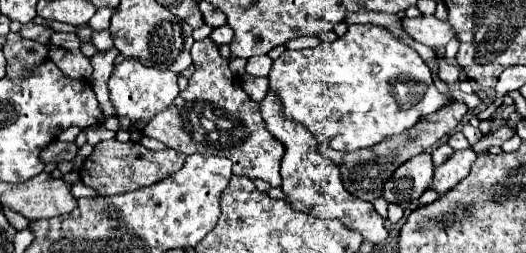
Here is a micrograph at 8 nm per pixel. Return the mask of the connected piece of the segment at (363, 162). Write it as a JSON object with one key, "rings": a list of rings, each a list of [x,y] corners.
{"rings":[[[454,101],[448,107],[442,107],[442,111],[436,111],[430,117],[422,119],[412,129],[406,129],[406,133],[394,135],[394,137],[390,137],[390,139],[370,147],[370,149],[360,149],[360,151],[354,151],[354,153],[338,153],[338,151],[330,149],[328,145],[320,145],[320,151],[326,157],[330,157],[330,161],[334,161],[338,165],[338,169],[342,173],[344,187],[350,193],[354,193],[356,197],[360,197],[364,201],[374,201],[376,197],[382,195],[384,183],[402,165],[402,161],[408,161],[408,159],[412,159],[414,155],[418,155],[422,151],[428,151],[438,139],[442,139],[444,135],[452,133],[456,129],[456,125],[460,121],[464,121],[466,115],[468,115],[468,107],[462,101]]]}

